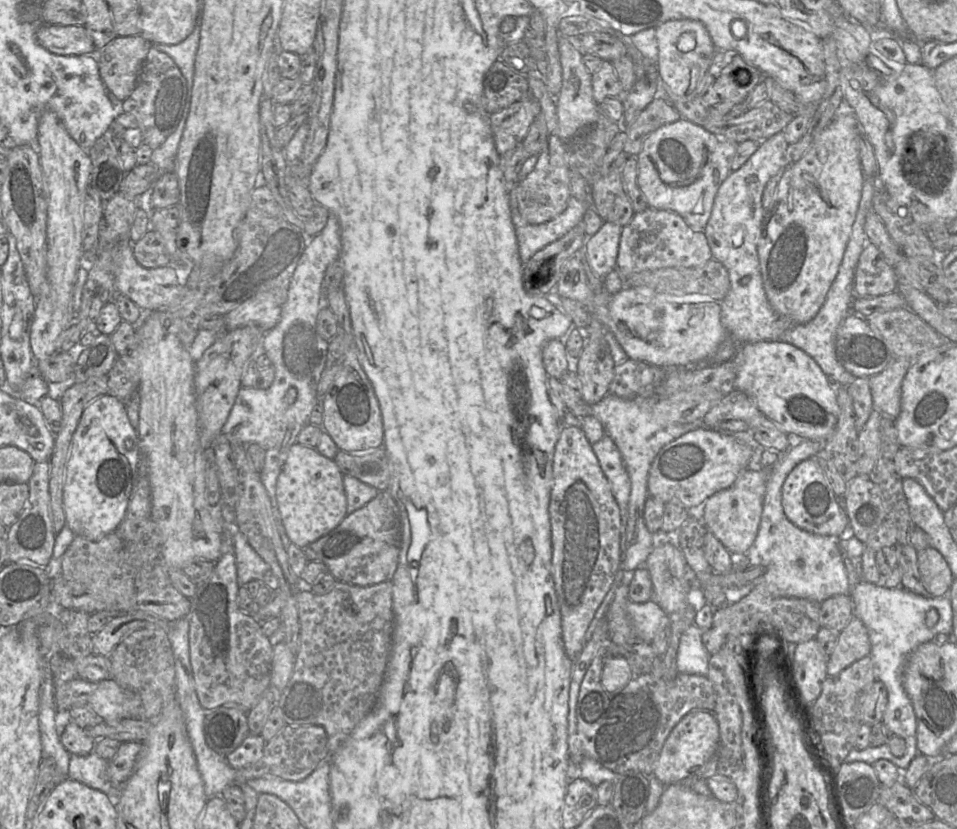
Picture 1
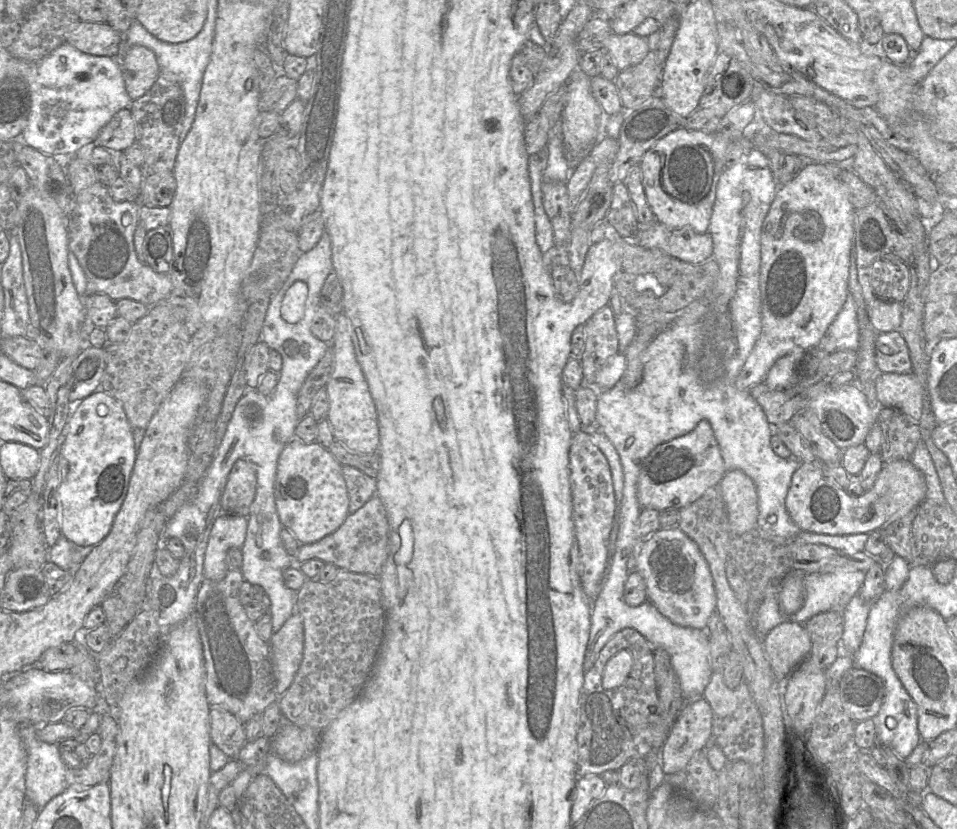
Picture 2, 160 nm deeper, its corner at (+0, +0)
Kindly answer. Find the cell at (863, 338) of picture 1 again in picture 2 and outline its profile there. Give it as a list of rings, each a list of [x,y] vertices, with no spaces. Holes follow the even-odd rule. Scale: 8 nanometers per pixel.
[[[898,330],[877,334],[875,359],[879,372],[913,372],[908,346]]]

